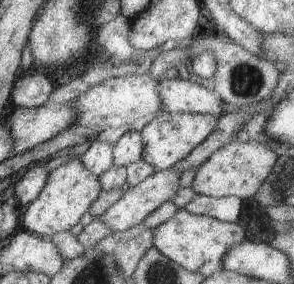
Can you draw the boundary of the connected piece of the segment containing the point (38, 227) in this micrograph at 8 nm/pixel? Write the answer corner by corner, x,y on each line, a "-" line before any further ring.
71,158
48,173
45,185
38,196
21,209
21,227
43,238
49,238
59,231
69,231
80,221
81,216
88,211
102,190
98,177
83,165
80,158

